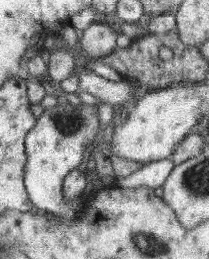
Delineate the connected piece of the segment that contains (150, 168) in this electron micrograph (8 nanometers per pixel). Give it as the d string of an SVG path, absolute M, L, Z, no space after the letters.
M171 158L145 163L142 170L138 170L138 172L134 172L130 176L126 178L117 177L115 185L130 188L152 187L161 191L174 167L176 167L176 164Z

